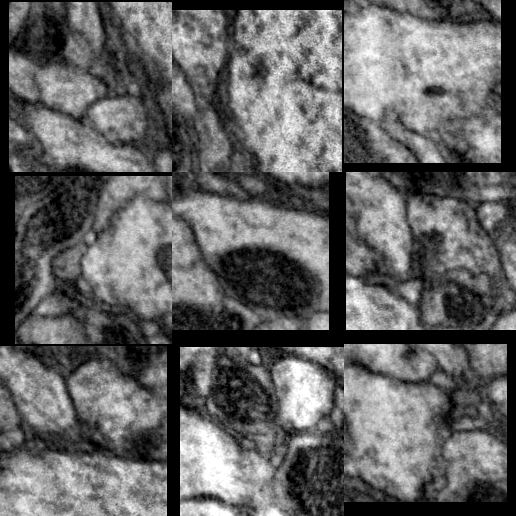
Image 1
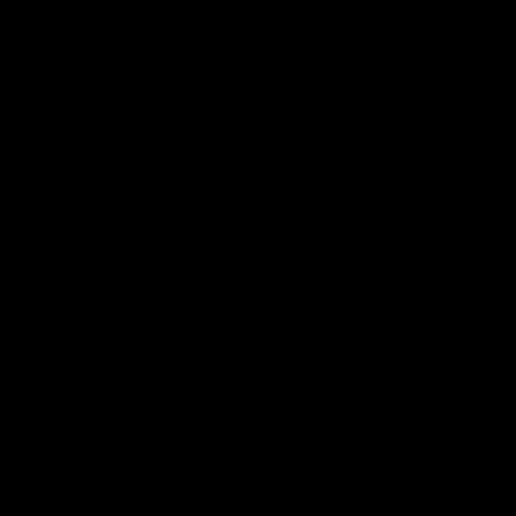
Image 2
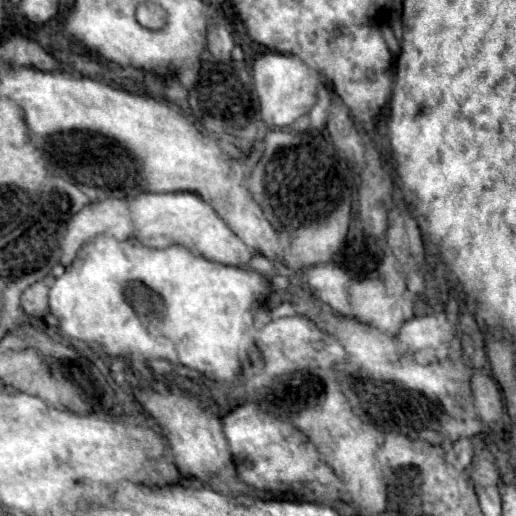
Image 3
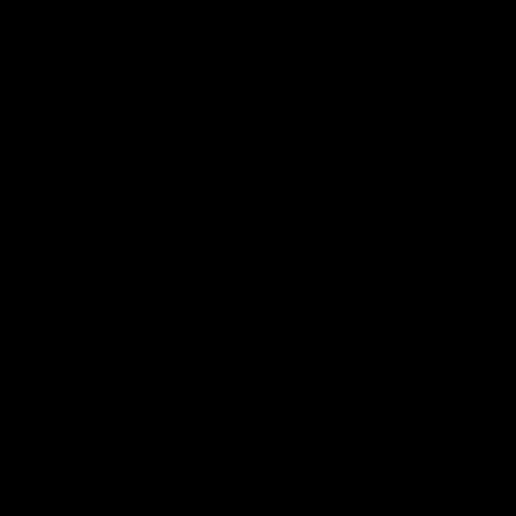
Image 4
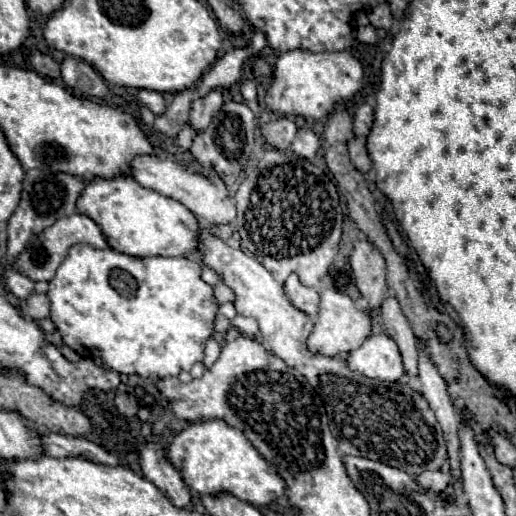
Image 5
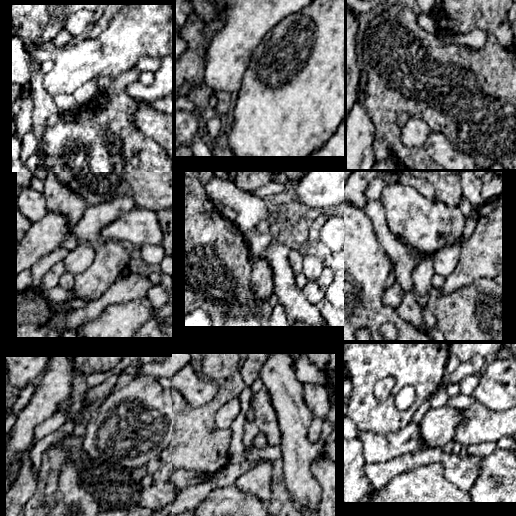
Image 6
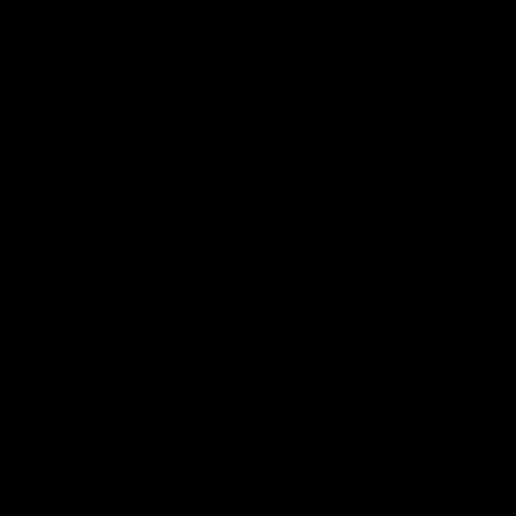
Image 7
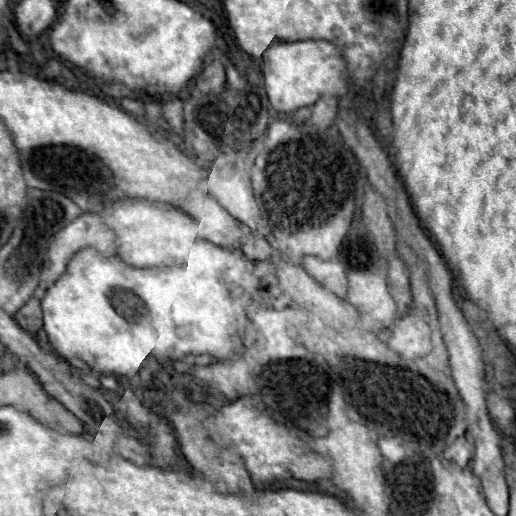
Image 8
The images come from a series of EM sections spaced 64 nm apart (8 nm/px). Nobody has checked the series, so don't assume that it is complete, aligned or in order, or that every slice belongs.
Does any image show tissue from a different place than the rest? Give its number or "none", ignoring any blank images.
6

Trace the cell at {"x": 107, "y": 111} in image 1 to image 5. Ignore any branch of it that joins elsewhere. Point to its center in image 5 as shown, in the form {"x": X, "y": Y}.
{"x": 380, "y": 358}

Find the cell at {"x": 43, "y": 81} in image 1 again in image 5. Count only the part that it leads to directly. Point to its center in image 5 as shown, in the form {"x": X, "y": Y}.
{"x": 341, "y": 328}

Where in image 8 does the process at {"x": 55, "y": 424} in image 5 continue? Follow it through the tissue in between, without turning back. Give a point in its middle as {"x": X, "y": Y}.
{"x": 16, "y": 388}

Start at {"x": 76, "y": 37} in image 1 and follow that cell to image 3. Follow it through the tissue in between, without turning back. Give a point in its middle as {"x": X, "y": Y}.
{"x": 392, "y": 272}

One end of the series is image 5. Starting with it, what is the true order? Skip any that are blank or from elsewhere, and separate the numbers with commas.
5, 8, 3, 1

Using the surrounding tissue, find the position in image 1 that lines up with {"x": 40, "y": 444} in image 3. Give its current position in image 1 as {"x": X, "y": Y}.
{"x": 389, "y": 54}

